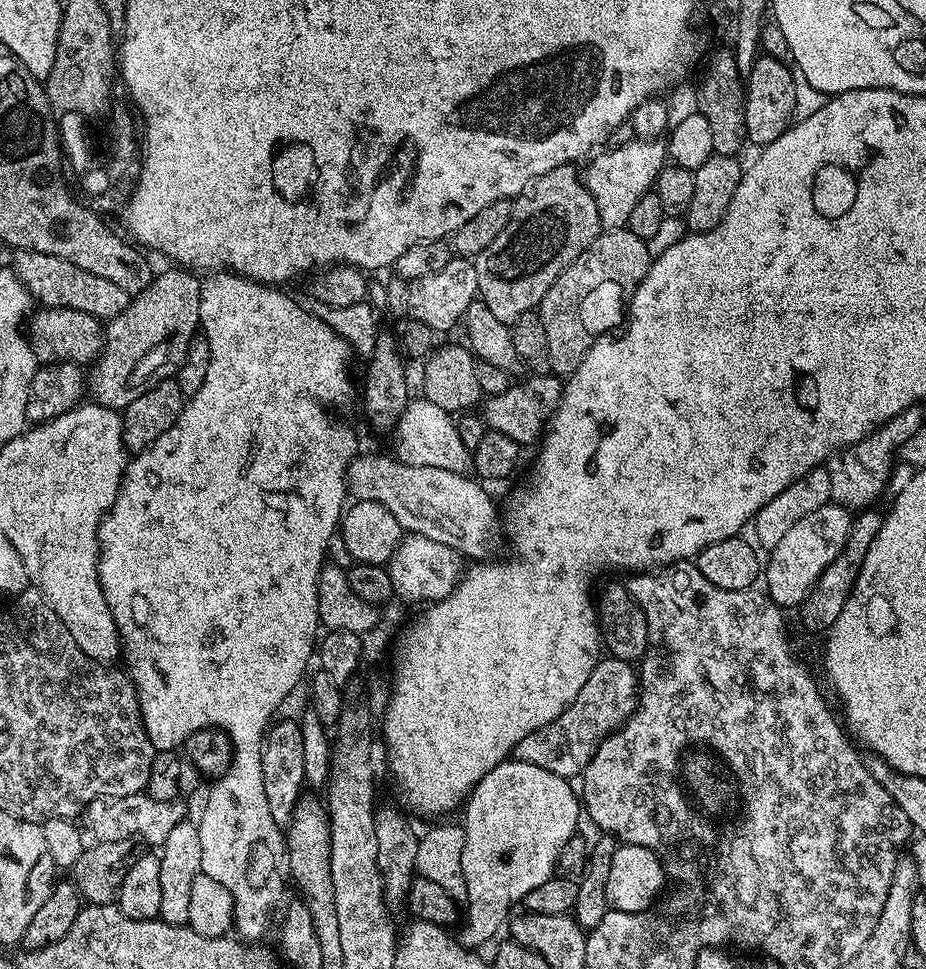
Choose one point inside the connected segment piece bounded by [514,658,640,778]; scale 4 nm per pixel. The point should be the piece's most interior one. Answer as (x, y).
(611, 695)

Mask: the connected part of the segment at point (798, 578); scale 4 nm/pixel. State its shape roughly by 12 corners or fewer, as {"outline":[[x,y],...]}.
{"outline":[[841,504],[798,518],[767,553],[766,595],[804,603],[838,558],[854,516]]}

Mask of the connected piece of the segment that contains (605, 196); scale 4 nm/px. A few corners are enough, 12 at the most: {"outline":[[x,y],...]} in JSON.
{"outline":[[660,138],[597,151],[582,179],[601,229],[625,227],[666,166]]}

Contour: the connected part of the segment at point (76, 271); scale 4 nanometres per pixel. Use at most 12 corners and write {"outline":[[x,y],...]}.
{"outline":[[17,251],[10,267],[45,308],[97,318],[130,296],[51,254]]}

